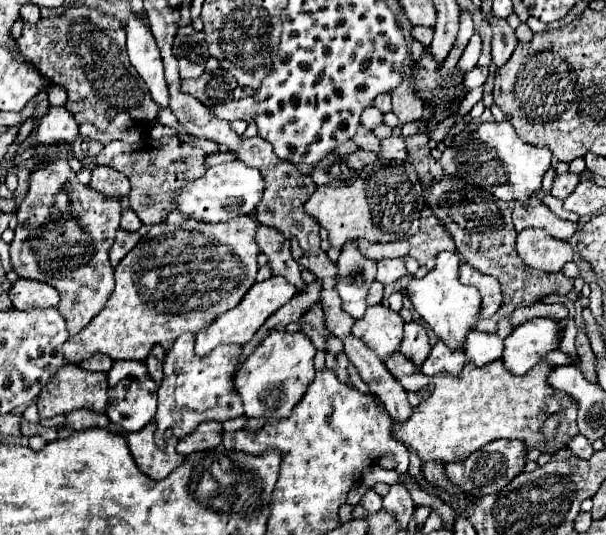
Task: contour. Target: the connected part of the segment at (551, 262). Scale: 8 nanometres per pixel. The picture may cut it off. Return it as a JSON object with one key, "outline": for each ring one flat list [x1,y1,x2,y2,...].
{"outline":[[526,229,518,233,518,251,520,257,540,271,560,271,562,269,562,251,554,245,564,245,564,265,572,261,574,251,570,243,556,241,544,229]]}

